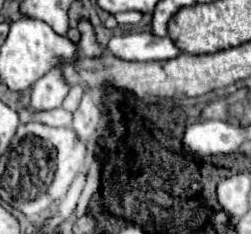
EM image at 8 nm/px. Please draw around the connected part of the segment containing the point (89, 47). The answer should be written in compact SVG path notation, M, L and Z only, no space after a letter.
M87 20L79 22L79 32L81 32L81 52L85 56L91 56L91 58L101 56L103 54L103 48L97 44L95 34L93 34L93 28L91 28L91 24Z

